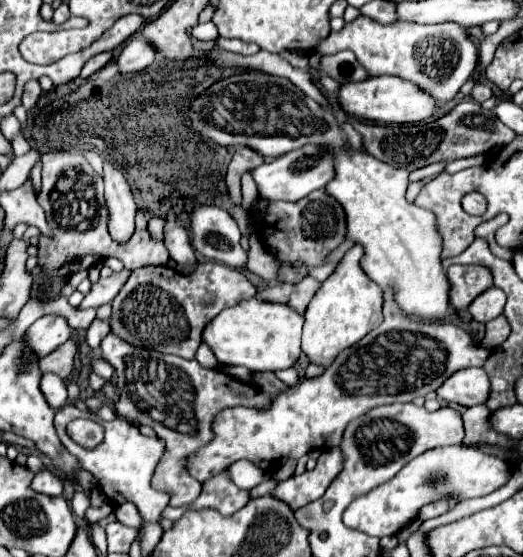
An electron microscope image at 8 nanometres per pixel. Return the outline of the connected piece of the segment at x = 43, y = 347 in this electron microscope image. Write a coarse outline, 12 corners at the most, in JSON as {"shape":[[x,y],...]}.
{"shape":[[45,315],[27,331],[29,347],[49,355],[71,337],[61,315]]}

